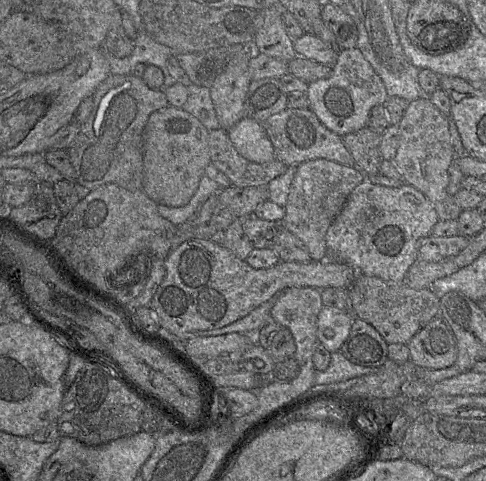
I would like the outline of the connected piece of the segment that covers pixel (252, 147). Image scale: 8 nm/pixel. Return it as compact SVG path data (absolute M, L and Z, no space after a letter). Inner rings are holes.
M247 116L227 131L238 153L255 163L267 163L276 158L273 145L262 122Z

